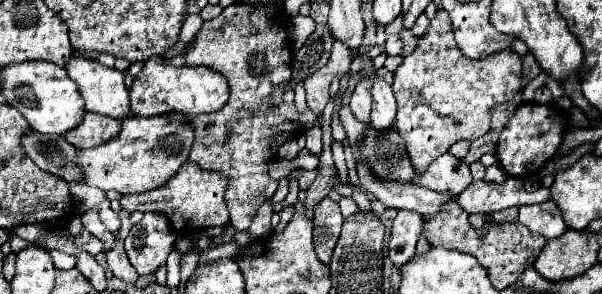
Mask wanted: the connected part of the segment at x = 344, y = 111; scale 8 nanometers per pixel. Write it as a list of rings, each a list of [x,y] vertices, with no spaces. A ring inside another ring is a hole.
[[[341,105],[341,109],[339,109],[339,119],[341,119],[343,127],[345,127],[349,145],[351,145],[351,147],[357,145],[357,141],[361,141],[361,137],[365,135],[365,125],[359,123],[359,121],[353,117],[349,105]]]

